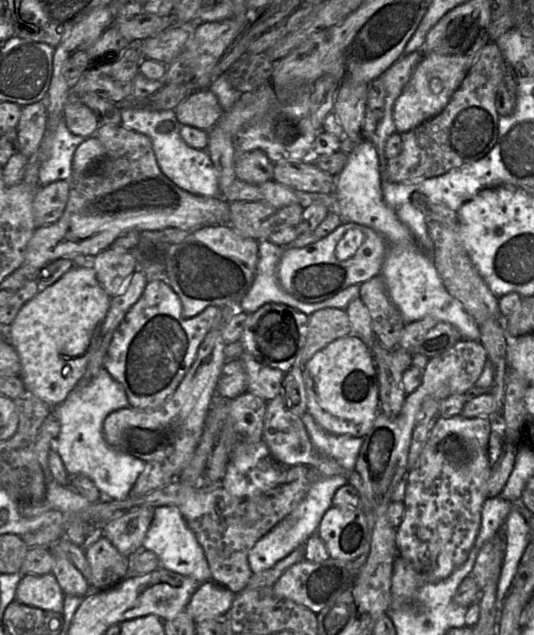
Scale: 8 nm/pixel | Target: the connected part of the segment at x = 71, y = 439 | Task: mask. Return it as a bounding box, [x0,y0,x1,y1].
[35,368,147,500]

